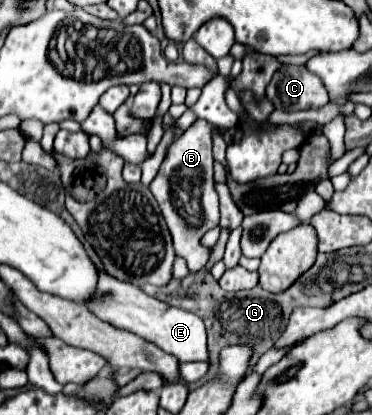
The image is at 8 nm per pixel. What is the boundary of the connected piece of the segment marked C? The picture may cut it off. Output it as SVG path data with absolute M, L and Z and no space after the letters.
M288 66L278 70L272 76L266 94L274 106L282 110L320 108L330 100L322 80L306 70L306 66Z

